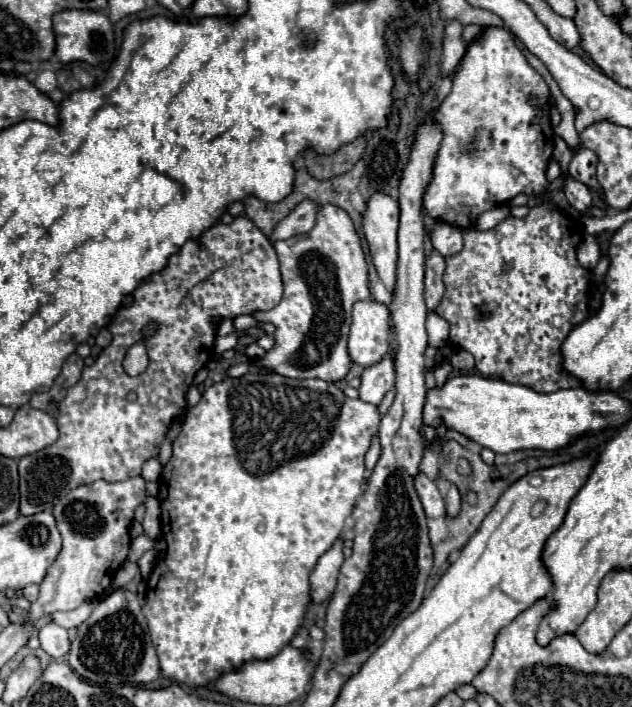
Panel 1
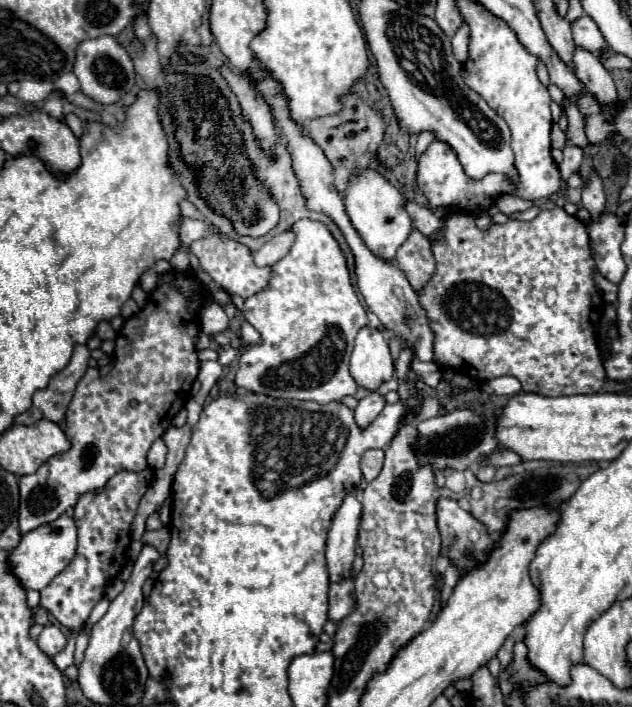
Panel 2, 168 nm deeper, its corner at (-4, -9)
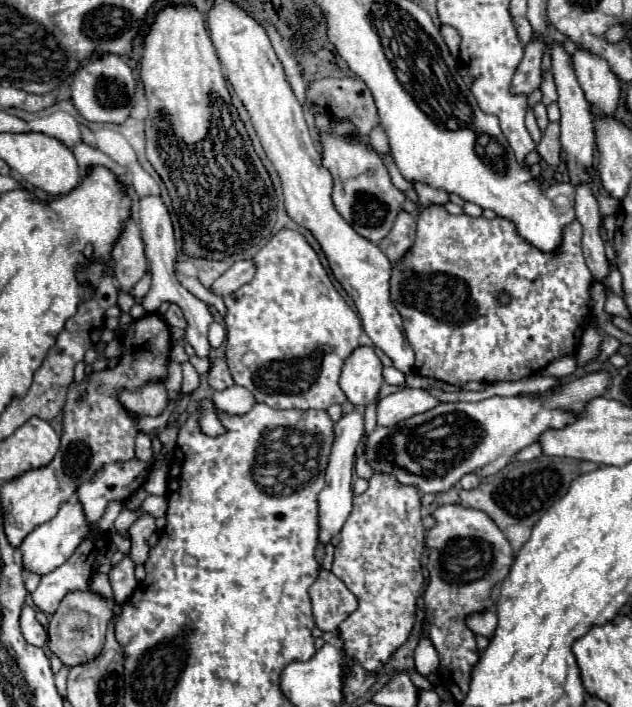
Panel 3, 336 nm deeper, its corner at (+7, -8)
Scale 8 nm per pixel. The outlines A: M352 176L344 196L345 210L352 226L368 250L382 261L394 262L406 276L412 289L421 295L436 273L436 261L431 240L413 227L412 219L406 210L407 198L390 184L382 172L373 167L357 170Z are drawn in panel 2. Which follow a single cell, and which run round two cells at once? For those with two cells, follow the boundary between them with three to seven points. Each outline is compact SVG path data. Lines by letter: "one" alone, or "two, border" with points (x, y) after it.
A: two, border (413, 227), (407, 238), (397, 249), (394, 262)

